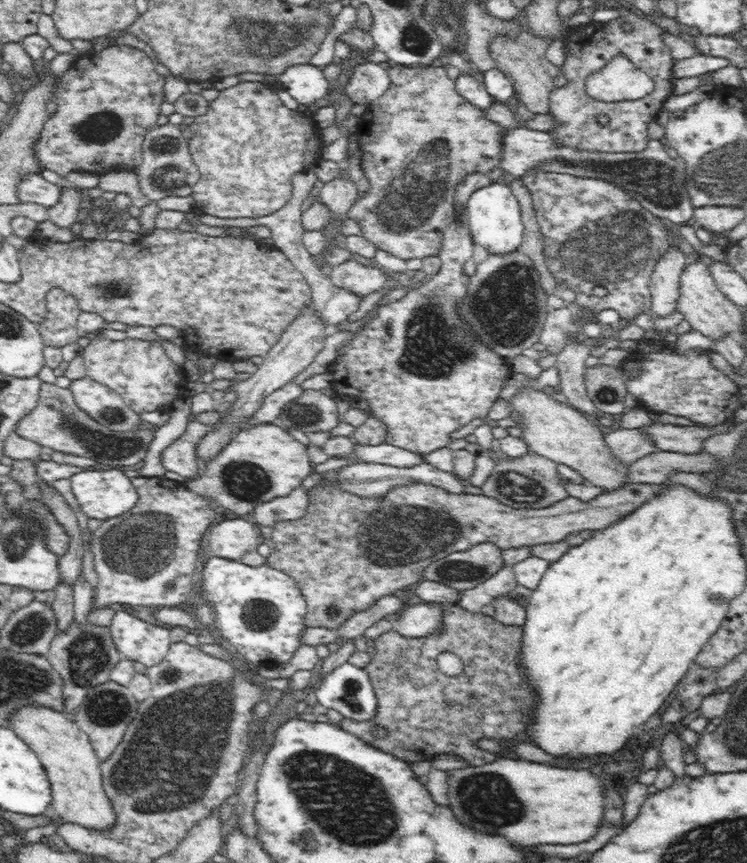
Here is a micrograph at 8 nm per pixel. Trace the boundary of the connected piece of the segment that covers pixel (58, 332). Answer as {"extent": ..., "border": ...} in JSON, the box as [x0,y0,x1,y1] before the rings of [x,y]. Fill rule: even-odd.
{"extent":[38,289,81,347],"border":[[[50,289],[45,296],[46,318],[38,325],[44,346],[60,347],[77,342],[77,318],[81,310],[77,300],[65,290]]]}

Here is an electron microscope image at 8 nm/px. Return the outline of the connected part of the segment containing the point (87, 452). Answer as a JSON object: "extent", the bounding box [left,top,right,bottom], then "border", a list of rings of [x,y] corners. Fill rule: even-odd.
{"extent":[14,383,155,470],"border":[[[45,383],[41,386],[40,398],[36,408],[24,415],[16,424],[14,433],[36,444],[48,446],[55,451],[80,455],[96,461],[96,470],[108,470],[110,467],[135,468],[142,463],[146,450],[152,442],[155,429],[150,423],[134,432],[118,432],[104,427],[94,420],[86,411],[77,406],[70,389],[58,387],[56,384]]]}

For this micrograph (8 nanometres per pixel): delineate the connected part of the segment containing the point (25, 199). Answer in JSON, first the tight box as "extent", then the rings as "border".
{"extent":[16,172,61,207],"border":[[[40,172],[24,174],[17,185],[16,203],[36,203],[52,207],[61,200],[61,188],[45,180]]]}

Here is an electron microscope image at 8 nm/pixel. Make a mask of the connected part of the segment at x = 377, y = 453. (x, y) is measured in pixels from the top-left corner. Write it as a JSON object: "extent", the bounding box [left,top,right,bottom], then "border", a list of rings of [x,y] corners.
{"extent":[355,442,426,468],"border":[[[386,442],[378,445],[356,445],[355,457],[369,463],[385,464],[398,468],[412,468],[426,463],[424,455],[410,452]]]}

